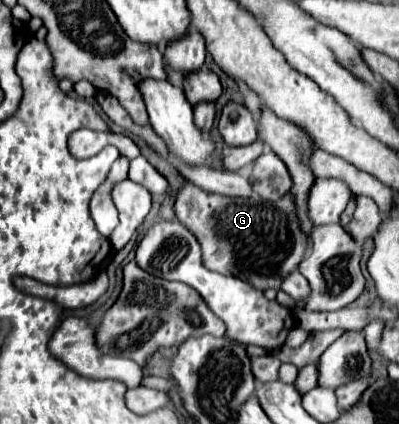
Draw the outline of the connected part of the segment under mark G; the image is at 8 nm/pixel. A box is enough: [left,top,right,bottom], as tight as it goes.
[175,183,307,291]

